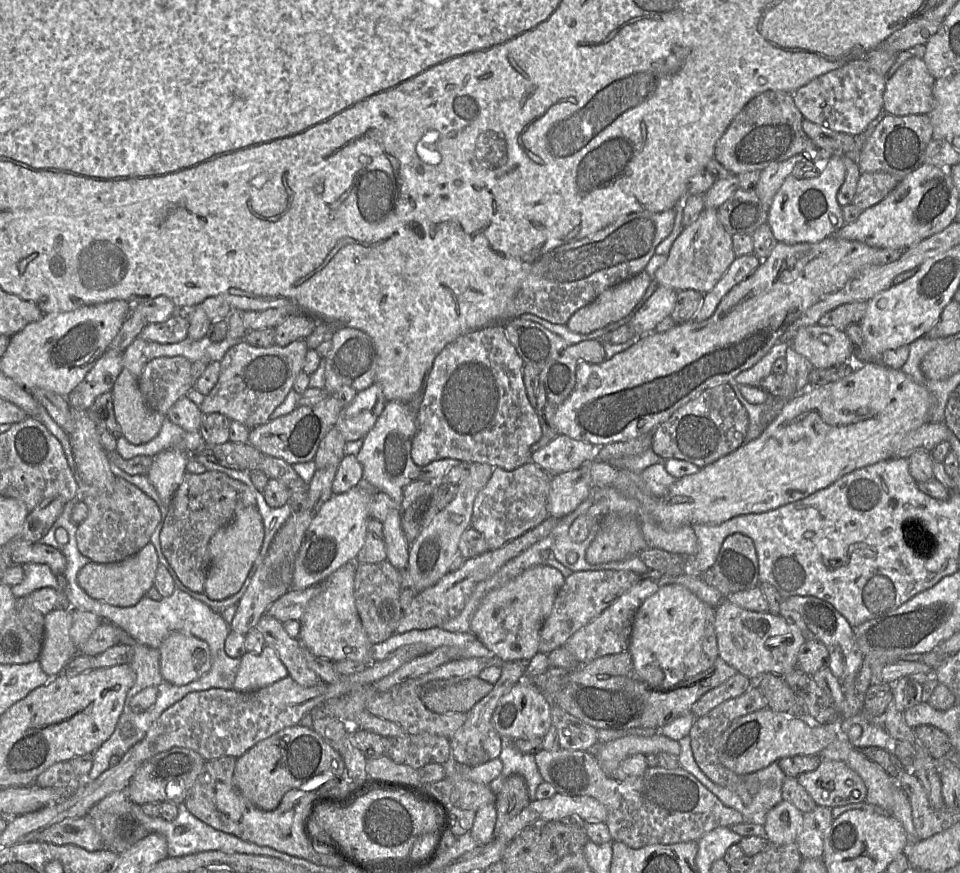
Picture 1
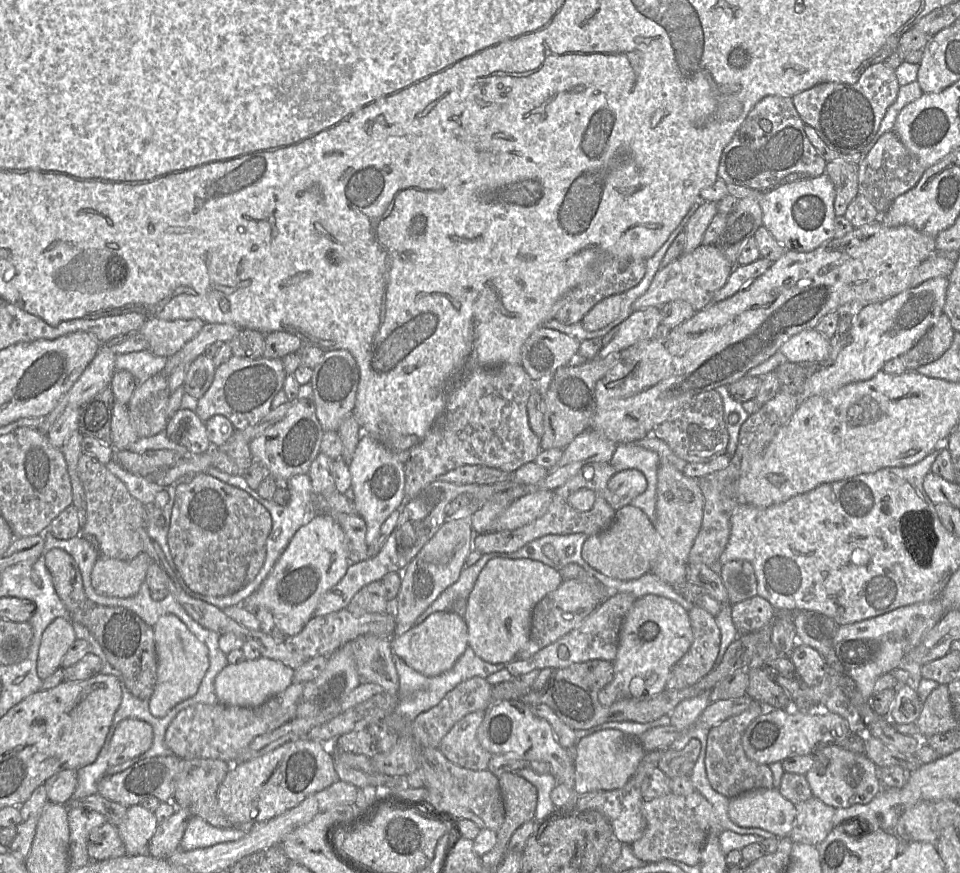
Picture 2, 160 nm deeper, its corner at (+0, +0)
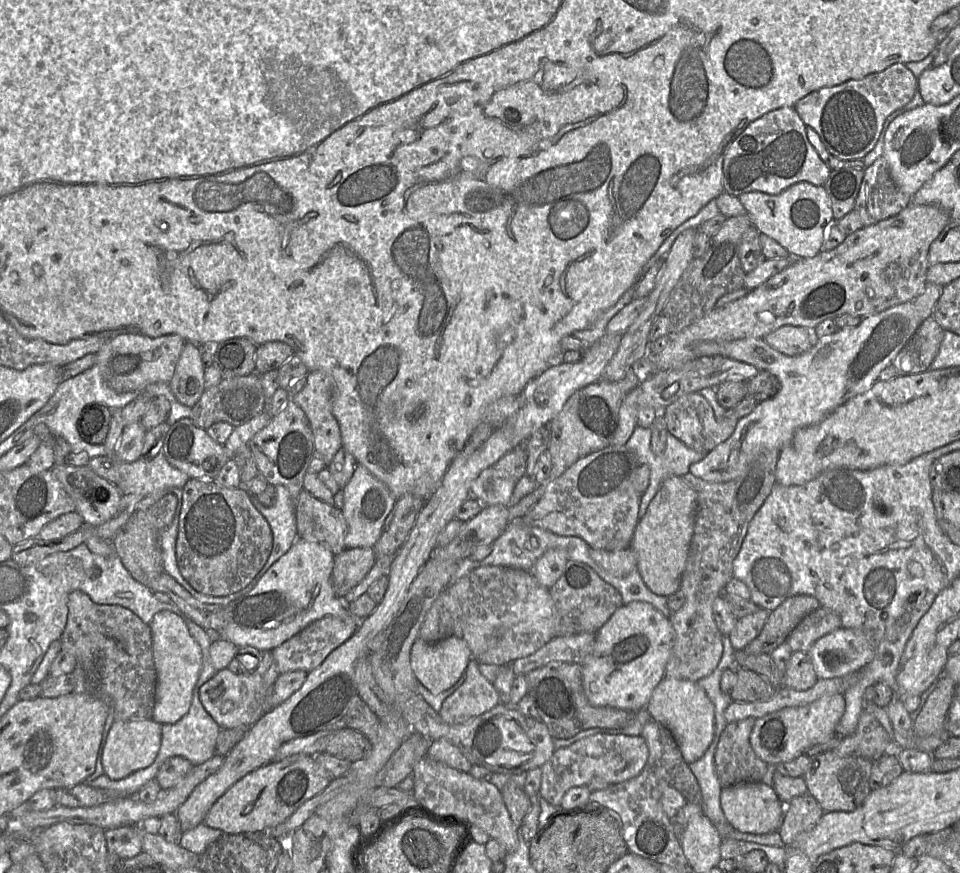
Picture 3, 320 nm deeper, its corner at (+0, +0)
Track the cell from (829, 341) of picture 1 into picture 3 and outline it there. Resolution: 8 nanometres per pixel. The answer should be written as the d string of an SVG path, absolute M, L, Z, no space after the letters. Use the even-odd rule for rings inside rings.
M785 325L766 335L763 340L783 354L796 356L813 346L809 337L809 329L813 328Z

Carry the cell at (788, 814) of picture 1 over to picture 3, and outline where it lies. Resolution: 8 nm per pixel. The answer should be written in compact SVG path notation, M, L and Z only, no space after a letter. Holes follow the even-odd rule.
M763 781L739 783L723 788L721 807L728 823L735 830L750 834L778 831L786 810L786 804L782 803L774 788Z

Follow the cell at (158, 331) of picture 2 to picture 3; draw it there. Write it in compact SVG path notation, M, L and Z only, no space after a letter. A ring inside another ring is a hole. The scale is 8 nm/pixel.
M121 334L106 341L96 353L96 364L110 388L118 393L143 391L156 383L172 379L186 340L178 334L151 338L137 334Z

